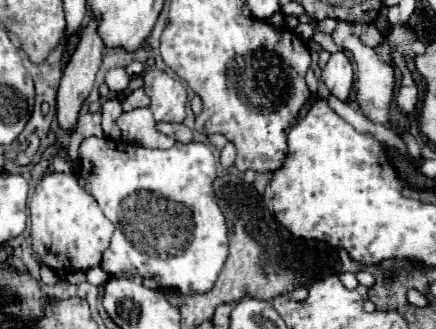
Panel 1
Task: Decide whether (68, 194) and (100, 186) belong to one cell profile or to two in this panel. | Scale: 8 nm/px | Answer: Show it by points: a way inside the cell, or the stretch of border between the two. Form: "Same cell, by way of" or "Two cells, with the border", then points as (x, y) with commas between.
Two cells, with the border (73, 172), (76, 177), (76, 184), (92, 194), (100, 205), (104, 216), (112, 222), (115, 228), (109, 248), (102, 256), (100, 267)

